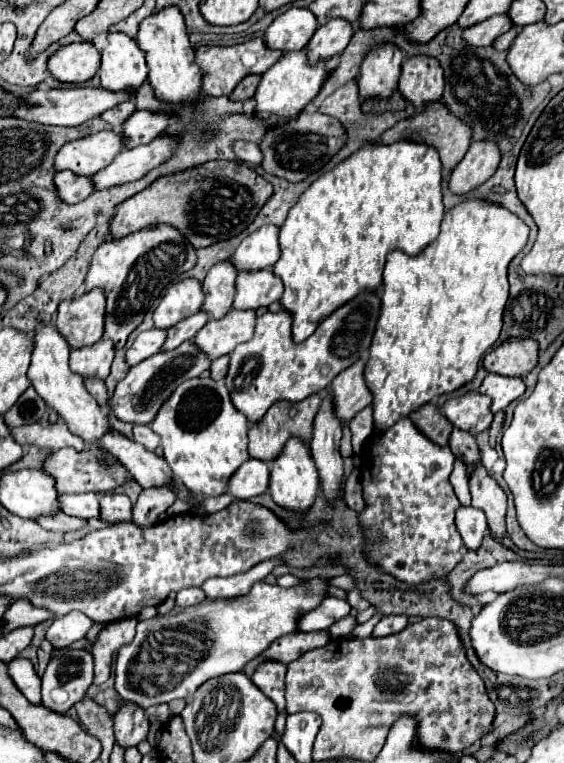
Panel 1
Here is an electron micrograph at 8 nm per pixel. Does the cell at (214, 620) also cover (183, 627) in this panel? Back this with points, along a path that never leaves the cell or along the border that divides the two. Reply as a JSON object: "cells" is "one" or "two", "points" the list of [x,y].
{"cells":"one","points":[[199,626]]}

